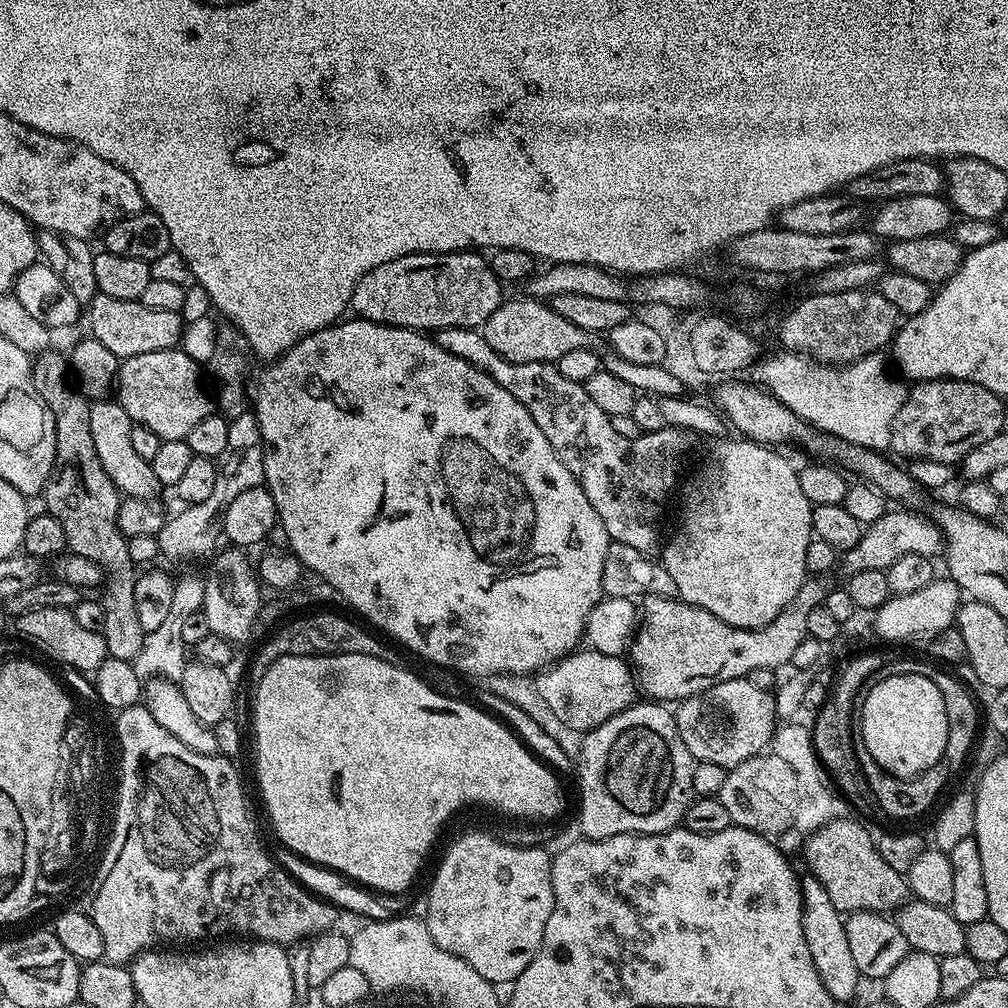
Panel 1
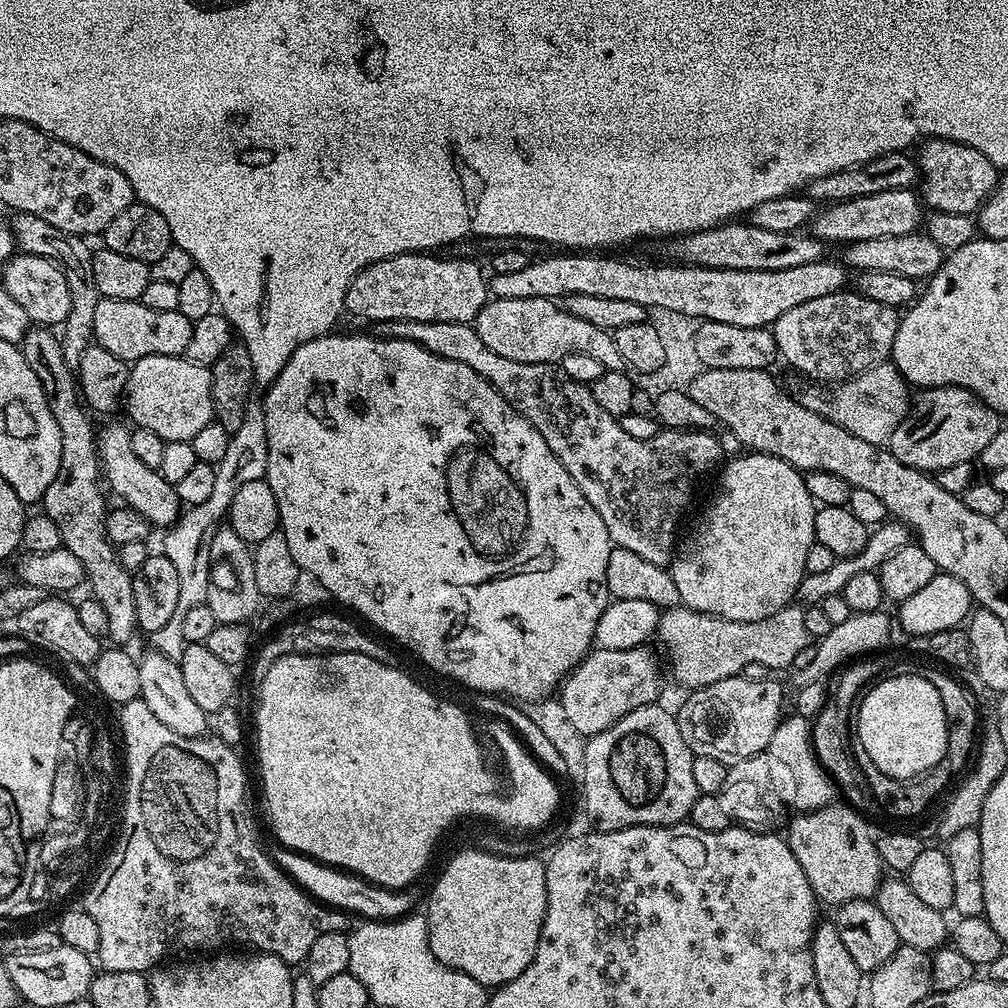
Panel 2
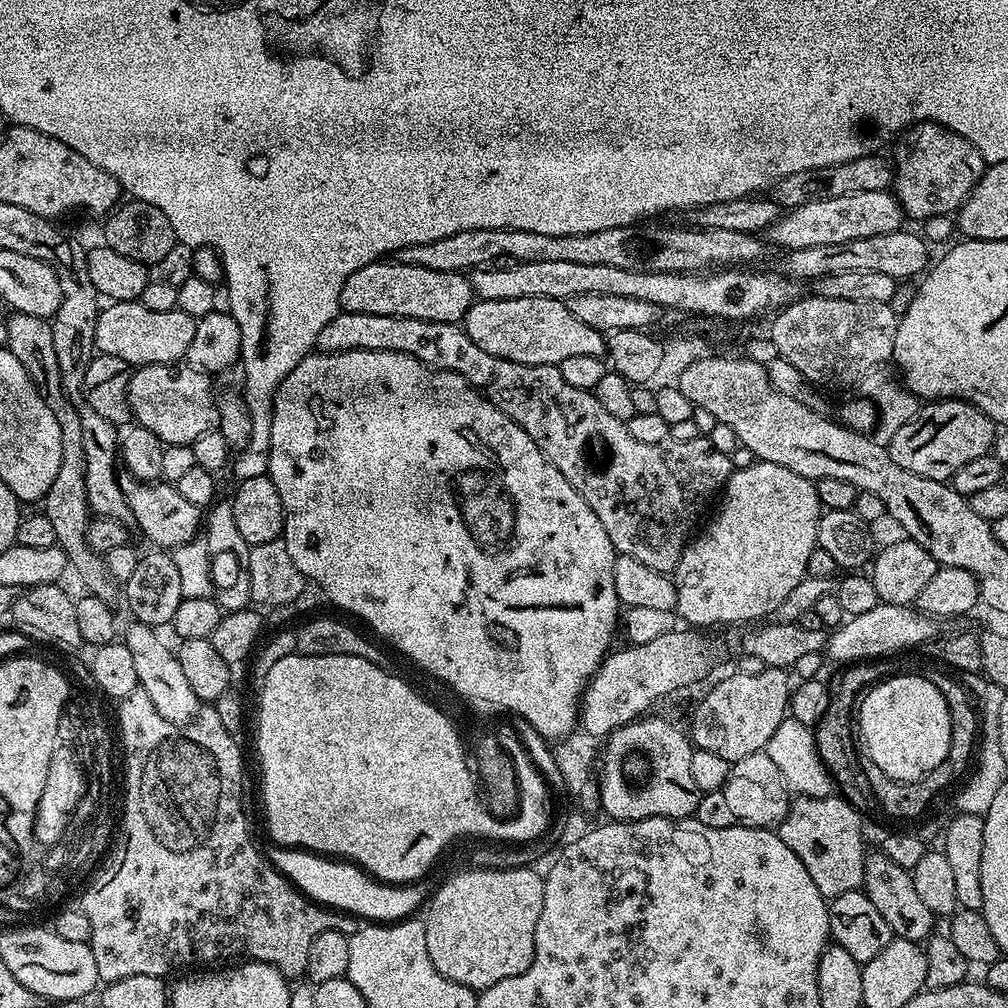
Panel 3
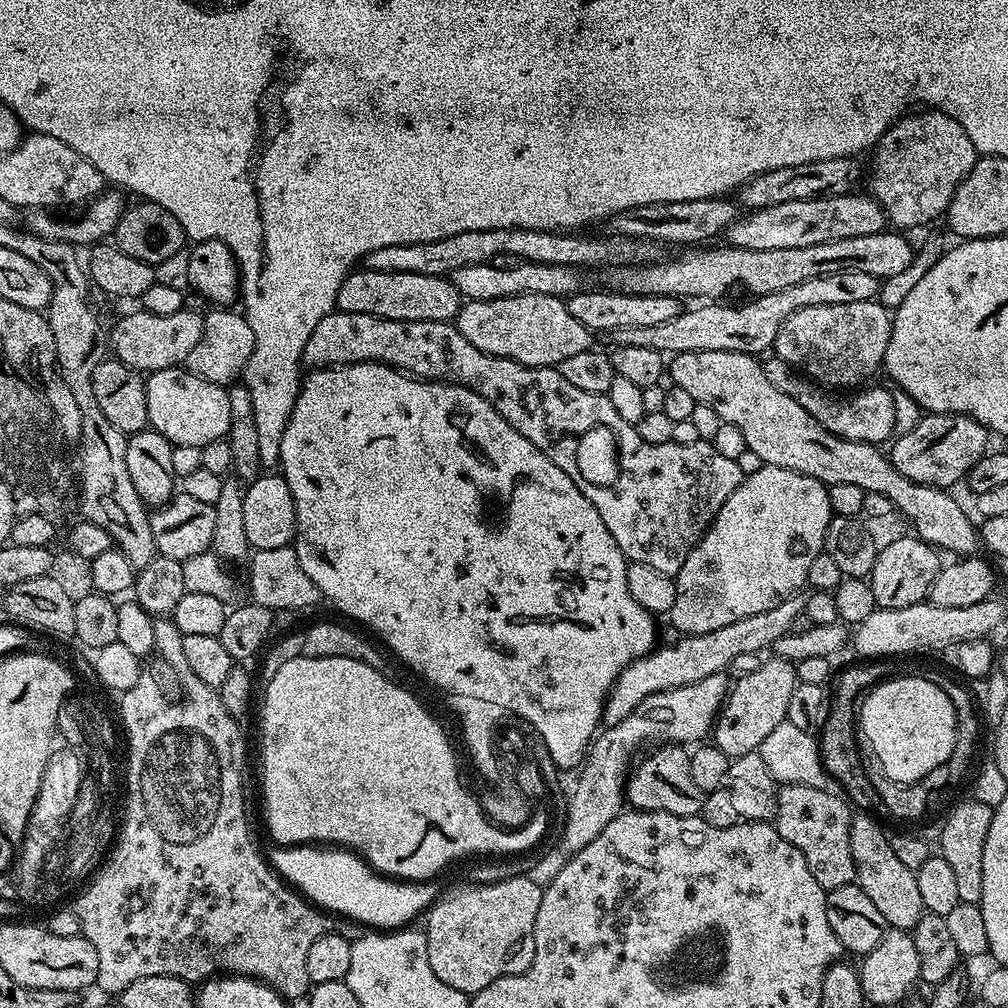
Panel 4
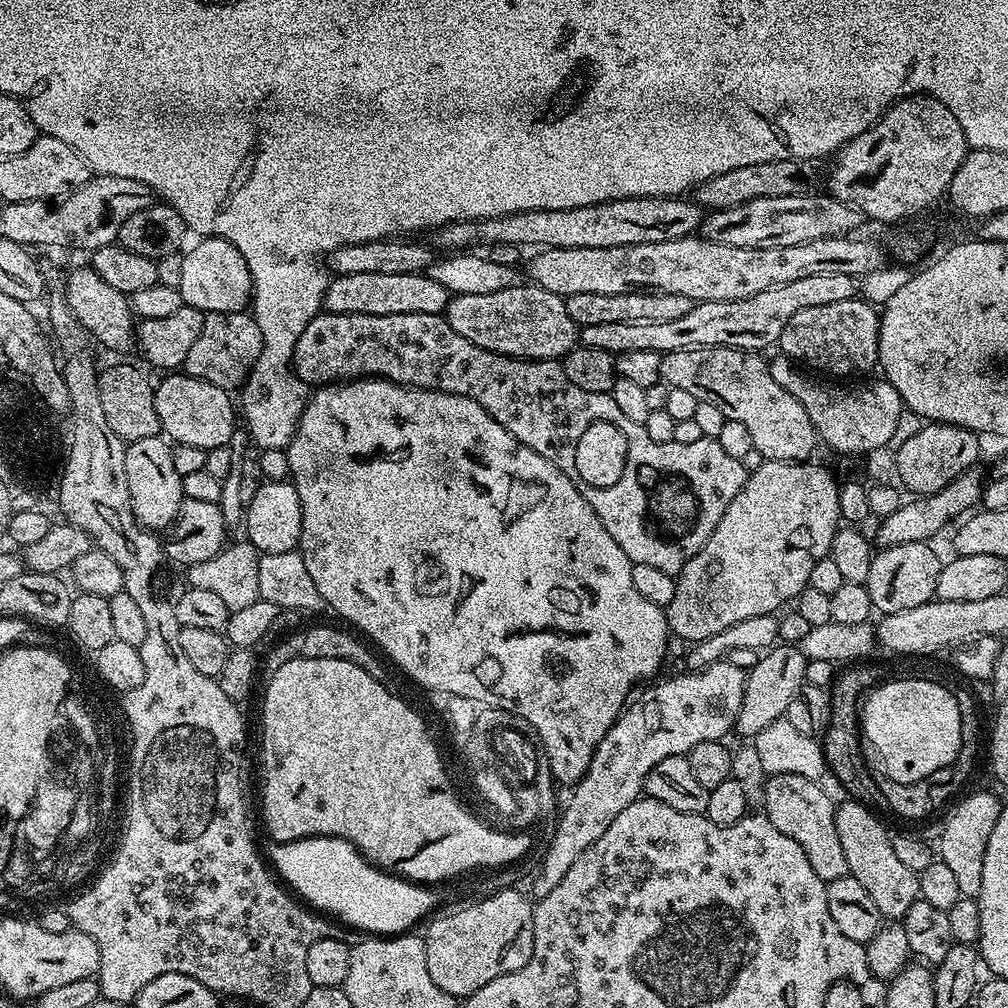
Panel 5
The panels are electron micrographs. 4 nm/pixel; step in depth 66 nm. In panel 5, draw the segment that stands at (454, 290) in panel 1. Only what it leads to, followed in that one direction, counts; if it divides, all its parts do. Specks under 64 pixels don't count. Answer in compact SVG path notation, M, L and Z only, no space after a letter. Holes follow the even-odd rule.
M424 272L414 274L342 274L333 275L324 295L323 311L334 314L434 314L441 315L447 309L450 293L446 286L434 282Z

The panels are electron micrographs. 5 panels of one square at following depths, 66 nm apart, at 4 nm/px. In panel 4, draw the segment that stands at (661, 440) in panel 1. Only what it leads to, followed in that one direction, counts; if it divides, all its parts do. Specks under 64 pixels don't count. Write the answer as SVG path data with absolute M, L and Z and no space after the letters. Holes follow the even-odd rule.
M333 310L314 326L314 332L306 341L303 363L309 369L332 368L335 364L361 364L375 362L389 364L401 372L407 372L421 380L430 380L438 384L457 384L474 390L522 438L534 442L558 470L562 470L582 490L582 494L592 503L594 510L606 522L606 530L614 534L614 542L622 554L631 562L642 562L662 570L662 574L675 577L686 562L690 550L704 537L712 526L713 518L722 510L726 498L738 490L746 472L740 469L736 460L731 460L724 452L719 452L712 444L696 440L693 444L671 442L664 445L651 445L639 436L637 425L625 422L606 394L586 394L586 390L577 390L573 384L562 378L559 367L539 368L514 362L494 354L486 354L466 342L455 323L442 322L402 322L390 318L378 318L374 314L350 314Z

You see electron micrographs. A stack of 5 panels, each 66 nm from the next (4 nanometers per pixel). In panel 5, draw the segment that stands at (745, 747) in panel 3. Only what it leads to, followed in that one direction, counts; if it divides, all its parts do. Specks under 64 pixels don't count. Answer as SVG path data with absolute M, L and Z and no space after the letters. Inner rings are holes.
M777 643L761 655L754 667L747 669L744 681L742 706L736 715L735 731L741 732L744 738L755 738L759 732L766 730L770 722L781 719L790 706L790 698L798 694L805 683L808 659L804 651L794 644Z

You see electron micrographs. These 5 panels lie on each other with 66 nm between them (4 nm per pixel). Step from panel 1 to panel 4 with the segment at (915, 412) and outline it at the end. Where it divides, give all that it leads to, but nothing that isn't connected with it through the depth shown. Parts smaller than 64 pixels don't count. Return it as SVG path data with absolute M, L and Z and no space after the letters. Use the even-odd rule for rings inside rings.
M931 414L921 415L918 426L910 430L910 434L896 436L891 441L890 459L895 468L906 478L931 488L951 489L965 479L968 471L989 451L990 433L978 421L962 414Z

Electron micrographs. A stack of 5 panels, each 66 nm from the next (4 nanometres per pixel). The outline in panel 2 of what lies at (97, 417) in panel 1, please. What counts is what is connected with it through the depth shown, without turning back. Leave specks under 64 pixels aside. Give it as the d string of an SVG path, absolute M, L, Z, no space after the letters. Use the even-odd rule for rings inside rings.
M108 424L104 429L99 429L98 455L103 479L110 492L112 487L113 494L120 499L117 501L142 514L142 518L146 518L153 529L167 530L179 520L182 511L176 485L166 482L157 469L146 466L146 462L134 454L134 446L130 446L132 428L124 424Z

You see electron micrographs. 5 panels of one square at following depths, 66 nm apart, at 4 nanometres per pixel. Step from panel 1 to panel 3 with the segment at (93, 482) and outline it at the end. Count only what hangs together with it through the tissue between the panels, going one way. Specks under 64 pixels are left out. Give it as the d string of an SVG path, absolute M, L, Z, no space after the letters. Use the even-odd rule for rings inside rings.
M12 312L8 318L8 343L6 345L26 366L26 374L36 383L36 389L44 396L46 406L54 410L54 418L58 418L58 430L62 430L62 466L58 466L58 474L54 478L50 490L44 495L42 511L54 526L54 538L60 549L66 554L71 571L80 575L84 583L83 591L90 596L102 598L102 602L115 605L118 582L106 570L104 557L95 552L88 544L88 522L90 509L86 498L86 462L82 446L82 422L80 411L68 401L64 393L62 378L58 374L58 354L54 354L54 334L48 320L38 318L34 314Z

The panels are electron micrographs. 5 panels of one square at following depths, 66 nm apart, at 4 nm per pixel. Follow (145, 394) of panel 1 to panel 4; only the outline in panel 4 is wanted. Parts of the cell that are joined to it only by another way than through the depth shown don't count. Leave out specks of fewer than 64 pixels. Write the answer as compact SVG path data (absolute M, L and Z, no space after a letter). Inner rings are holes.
M181 366L147 373L144 390L151 431L162 434L162 438L174 446L201 449L210 442L218 442L227 437L232 415L228 388L225 385L206 382L206 378L198 378L198 374Z

